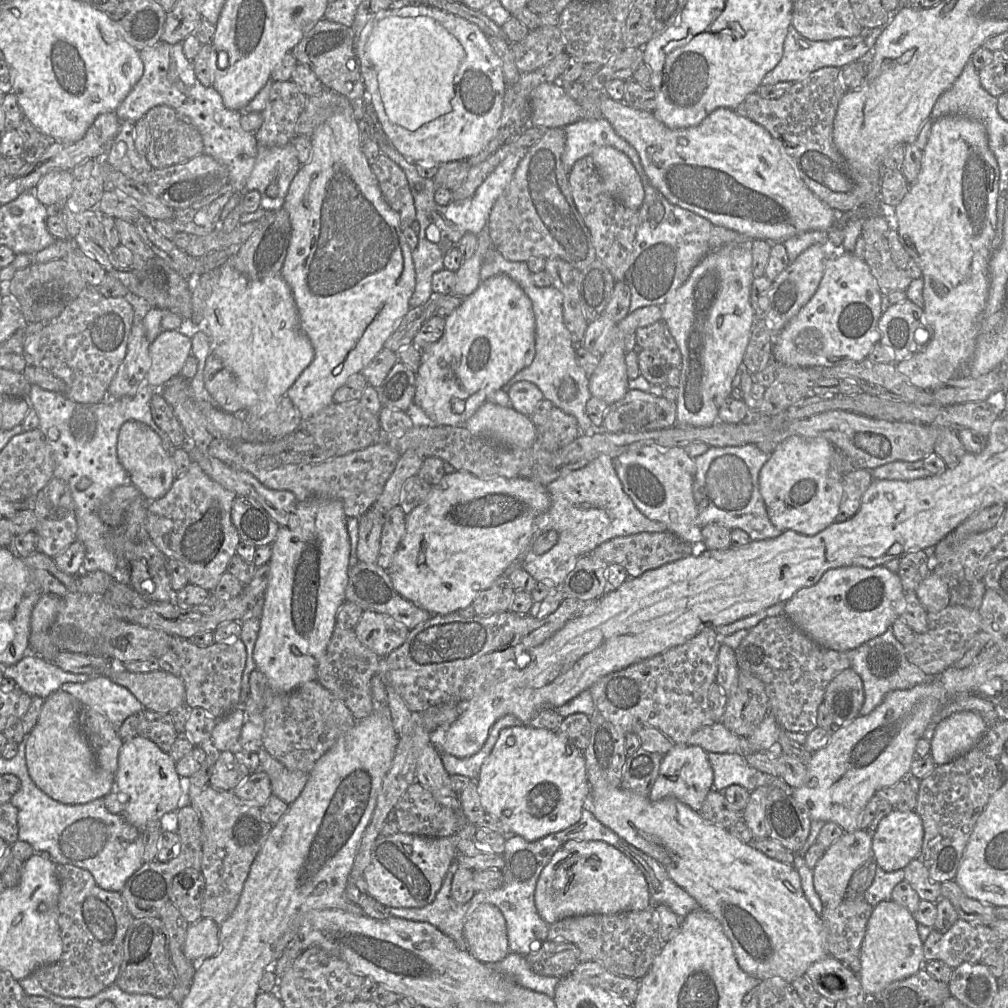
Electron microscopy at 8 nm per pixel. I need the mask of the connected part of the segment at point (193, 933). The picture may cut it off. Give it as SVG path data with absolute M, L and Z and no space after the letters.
M201 918L189 924L185 942L184 954L193 963L215 955L218 951L220 927L212 919Z

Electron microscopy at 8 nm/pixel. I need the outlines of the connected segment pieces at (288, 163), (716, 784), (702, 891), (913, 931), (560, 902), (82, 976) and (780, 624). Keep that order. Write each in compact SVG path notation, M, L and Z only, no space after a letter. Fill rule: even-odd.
M291 143L279 147L258 147L254 167L243 191L231 196L220 214L219 221L224 221L243 195L252 190L260 193L260 207L263 210L272 212L281 209L300 167L296 149ZM271 184L278 187L278 194L274 198L266 194L266 189Z
M709 752L708 759L713 769L713 789L723 793L731 785L740 785L750 793L761 786L777 787L786 793L794 790L780 777L751 767L746 761L746 756Z
M619 786L610 789L600 798L590 799L589 794L588 807L603 825L626 840L628 843L642 850L644 853L648 854L662 864L671 879L680 887L685 889L698 902L701 908L708 911L720 922L725 934L733 945L734 953L739 966L750 976L759 981L767 980L773 977L780 977L786 982L791 983L796 978L804 976L806 970L812 963L821 960L828 955L826 949L826 930L822 916L819 916L814 911L805 897L801 886L800 875L792 864L784 864L774 860L754 848L751 843L745 844L741 842L726 828L722 828L716 824L708 822L701 816L700 812L694 811L689 806L674 797L667 797L658 801L652 801L648 797L637 795Z
M892 900L882 901L873 908L860 956L859 980L867 997L875 997L892 982L908 978L923 967L924 943L920 939L917 925L914 916L905 907Z
M569 840L552 856L536 883L534 901L548 923L573 916L617 914L651 907L647 881L635 863L604 841Z
M57 864L60 883L58 925L63 942L62 955L52 964L36 968L32 976L43 989L64 998L90 998L116 982L123 959L124 938L134 917L119 892L100 888L91 873L70 864Z
M785 615L767 617L750 629L735 649L735 657L739 670L750 672L764 683L768 696L768 712L775 717L780 728L801 733L809 733L817 727L818 707L823 702L827 685L836 675L851 667L846 652L817 644Z

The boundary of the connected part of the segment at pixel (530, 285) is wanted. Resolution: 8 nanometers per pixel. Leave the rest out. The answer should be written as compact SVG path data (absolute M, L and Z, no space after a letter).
M492 246L485 256L480 269L481 281L492 276L504 274L520 285L532 302L535 316L535 357L531 365L518 372L501 389L506 393L517 382L529 381L534 383L542 392L544 398L553 403L556 408L576 418L580 436L591 436L597 433L599 427L594 427L586 414L586 404L592 395L589 391L589 377L577 364L575 347L571 334L563 321L563 295L554 286L538 287L532 279L532 272L524 261L509 261Z

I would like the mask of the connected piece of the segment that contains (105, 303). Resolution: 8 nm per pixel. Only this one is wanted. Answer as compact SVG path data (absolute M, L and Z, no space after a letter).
M87 287L84 289L77 298L67 302L64 310L61 314L52 322L49 322L43 326L39 331L34 333L31 337L26 340L25 345L25 358L31 355L35 364L39 364L42 368L50 372L53 376L63 380L66 384L66 390L63 393L69 400L75 402L78 405L92 406L107 399L108 390L112 383L112 380L117 372L117 369L123 361L126 351L128 338L131 333L131 328L134 322L134 305L129 297L118 297L118 298L105 298L96 289Z

